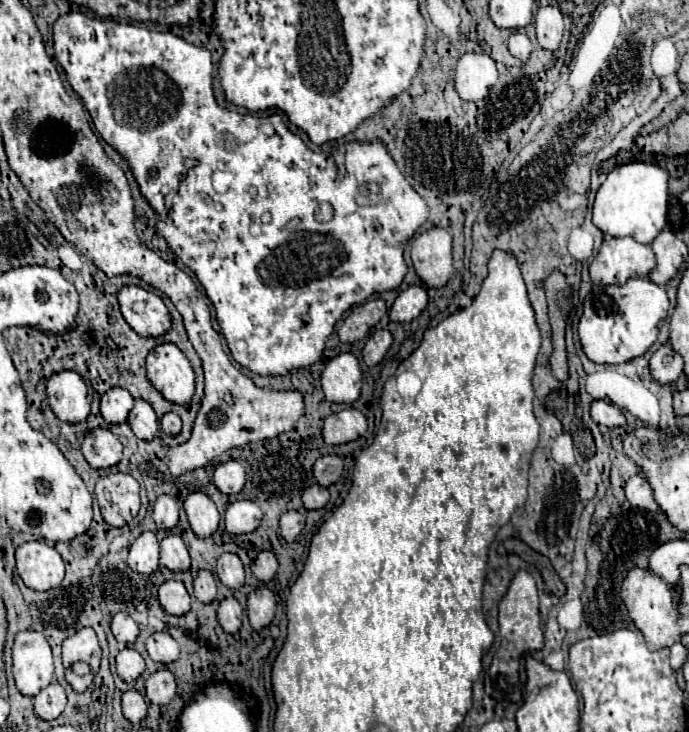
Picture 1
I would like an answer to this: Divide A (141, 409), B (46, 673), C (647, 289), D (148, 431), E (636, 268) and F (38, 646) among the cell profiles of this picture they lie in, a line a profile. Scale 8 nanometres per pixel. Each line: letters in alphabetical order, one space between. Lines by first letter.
A D
B F
C
E

